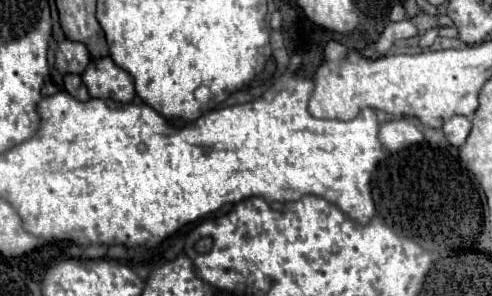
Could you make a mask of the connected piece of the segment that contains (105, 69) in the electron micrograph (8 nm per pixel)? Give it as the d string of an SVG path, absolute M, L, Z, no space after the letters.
M110 56L90 60L88 68L82 74L82 80L88 86L90 96L110 98L116 102L134 100L134 78L116 66Z

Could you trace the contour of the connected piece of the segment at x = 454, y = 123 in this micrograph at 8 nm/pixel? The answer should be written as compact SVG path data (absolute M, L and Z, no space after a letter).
M452 116L444 126L444 134L452 146L462 146L470 134L470 120L466 116Z

